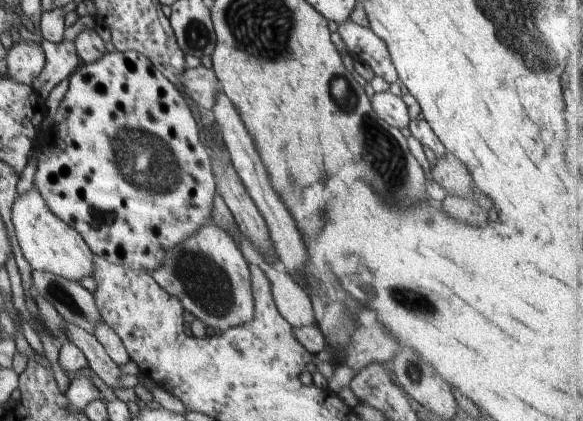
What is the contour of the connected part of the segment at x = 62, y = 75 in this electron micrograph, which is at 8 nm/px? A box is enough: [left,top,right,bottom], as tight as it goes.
[31,39,82,100]

